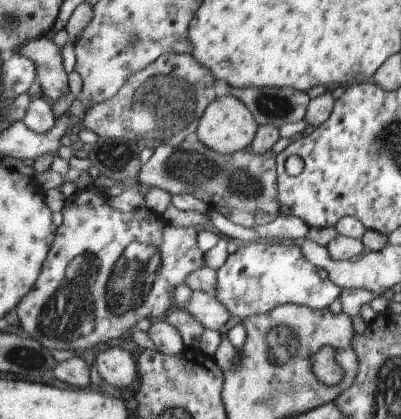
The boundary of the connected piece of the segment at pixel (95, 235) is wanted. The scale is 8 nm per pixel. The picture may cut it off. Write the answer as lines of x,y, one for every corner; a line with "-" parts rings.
94,186
94,189
88,191
80,201
78,199
74,199
74,203
70,203
69,199
64,201
61,211
63,222
58,226
58,235
54,239
54,245
48,255
48,261
45,262
42,279
38,279
38,287
34,287
34,291
30,291
30,299
26,299
26,303
22,303
22,307
18,307
19,323
24,334
38,340
38,343
46,345
53,353
54,351
62,351
64,347
73,350
82,348
82,351
84,351
84,349
96,347
100,343
108,343
112,339
122,337
124,333
135,327
135,324
138,321
142,321
142,319
160,320
160,317
167,315
170,307
174,305
174,289
178,285
184,284
192,271
197,271
202,265
205,265
204,254
196,242
198,229
193,227
174,227
163,217
158,217
156,213
152,213
151,209
140,208
126,212
112,209
104,201
98,201
100,197
96,197
96,195
100,195
100,193
96,193
96,191
98,189

